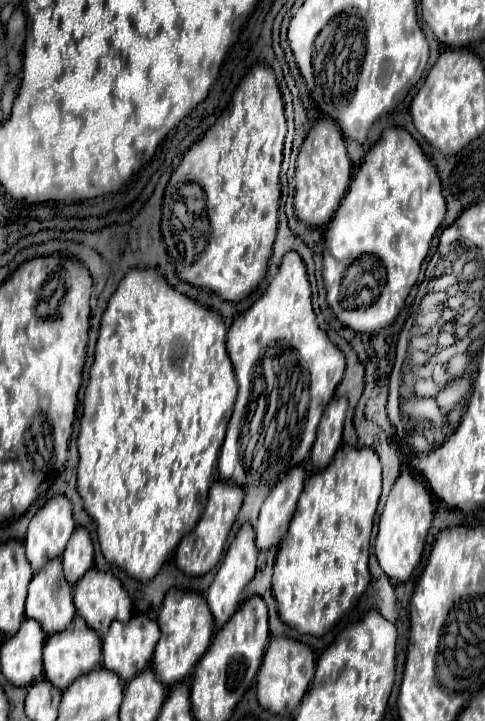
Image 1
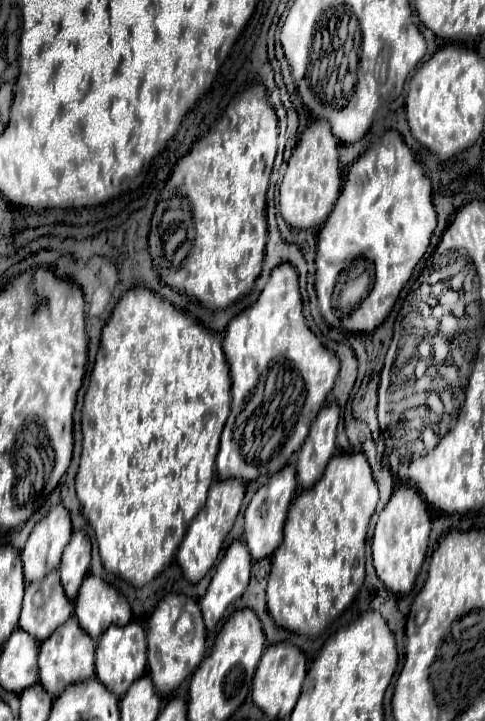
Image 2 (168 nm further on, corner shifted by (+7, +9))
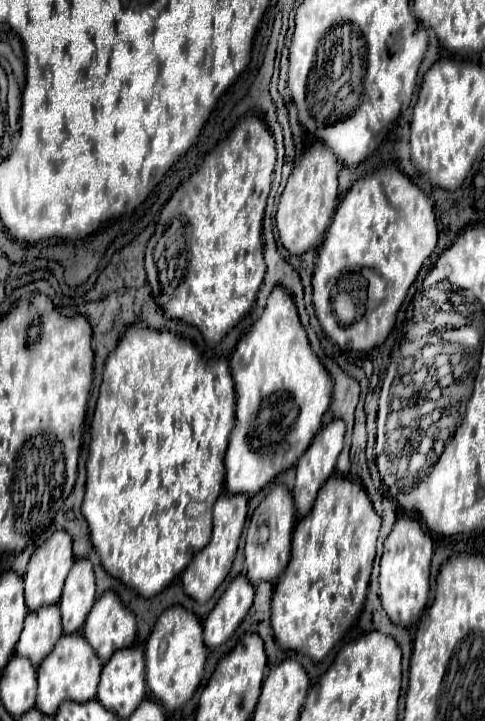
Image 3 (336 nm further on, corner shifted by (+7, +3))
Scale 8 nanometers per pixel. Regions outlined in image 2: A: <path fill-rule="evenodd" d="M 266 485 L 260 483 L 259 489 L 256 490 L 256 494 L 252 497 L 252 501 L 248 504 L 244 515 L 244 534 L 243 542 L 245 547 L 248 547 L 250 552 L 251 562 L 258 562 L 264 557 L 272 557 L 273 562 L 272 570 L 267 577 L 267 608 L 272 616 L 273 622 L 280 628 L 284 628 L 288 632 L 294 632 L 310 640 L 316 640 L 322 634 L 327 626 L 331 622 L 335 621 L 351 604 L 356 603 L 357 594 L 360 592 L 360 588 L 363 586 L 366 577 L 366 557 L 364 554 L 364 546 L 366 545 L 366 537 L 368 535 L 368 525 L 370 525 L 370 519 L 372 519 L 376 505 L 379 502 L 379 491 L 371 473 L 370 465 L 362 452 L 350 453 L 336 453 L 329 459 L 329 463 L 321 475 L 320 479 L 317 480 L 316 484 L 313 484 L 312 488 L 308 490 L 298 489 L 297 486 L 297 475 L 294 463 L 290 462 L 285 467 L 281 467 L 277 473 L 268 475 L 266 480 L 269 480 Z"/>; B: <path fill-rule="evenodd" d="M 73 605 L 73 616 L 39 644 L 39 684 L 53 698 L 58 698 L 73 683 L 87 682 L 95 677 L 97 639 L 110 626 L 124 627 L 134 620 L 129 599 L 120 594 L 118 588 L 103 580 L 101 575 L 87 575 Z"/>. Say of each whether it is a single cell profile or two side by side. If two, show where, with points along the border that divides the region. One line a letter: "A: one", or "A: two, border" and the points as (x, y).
A: two, border (298, 489), (288, 507), (281, 542), (272, 556)
B: two, border (74, 615), (77, 622), (96, 639)

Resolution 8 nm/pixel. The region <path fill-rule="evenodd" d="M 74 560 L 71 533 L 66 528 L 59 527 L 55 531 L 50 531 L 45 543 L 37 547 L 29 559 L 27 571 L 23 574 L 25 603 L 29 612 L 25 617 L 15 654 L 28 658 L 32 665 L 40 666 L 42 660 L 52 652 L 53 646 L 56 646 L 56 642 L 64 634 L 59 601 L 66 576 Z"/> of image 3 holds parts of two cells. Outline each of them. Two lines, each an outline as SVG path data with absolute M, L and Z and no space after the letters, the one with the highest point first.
M59 527L55 531L50 531L45 543L34 550L27 571L23 574L25 603L29 610L37 610L52 603L59 604L66 576L74 560L71 533L66 528Z
M52 603L37 610L29 610L15 647L15 654L28 658L32 665L40 666L62 634L64 630L59 604Z

